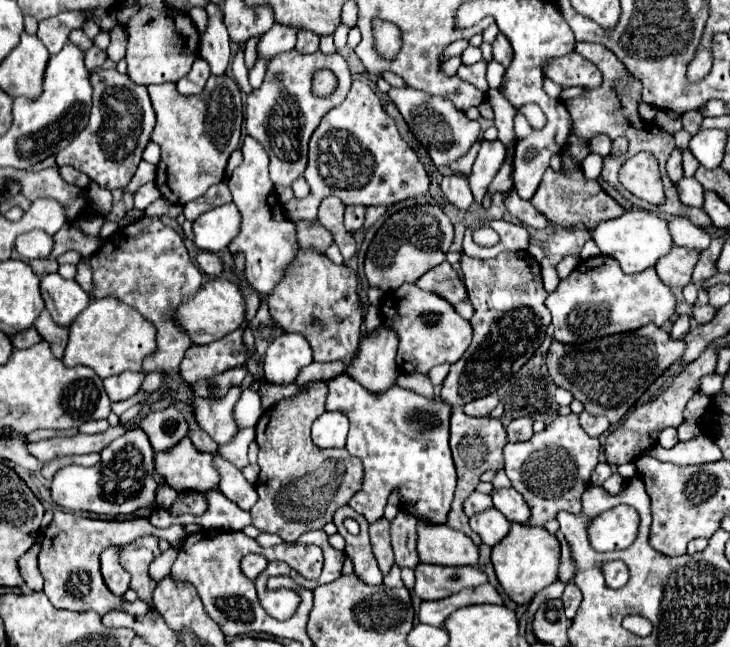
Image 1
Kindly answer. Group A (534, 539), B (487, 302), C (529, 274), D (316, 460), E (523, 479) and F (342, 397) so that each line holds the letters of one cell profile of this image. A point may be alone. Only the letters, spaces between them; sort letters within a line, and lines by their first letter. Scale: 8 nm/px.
A
B C
D
E
F

